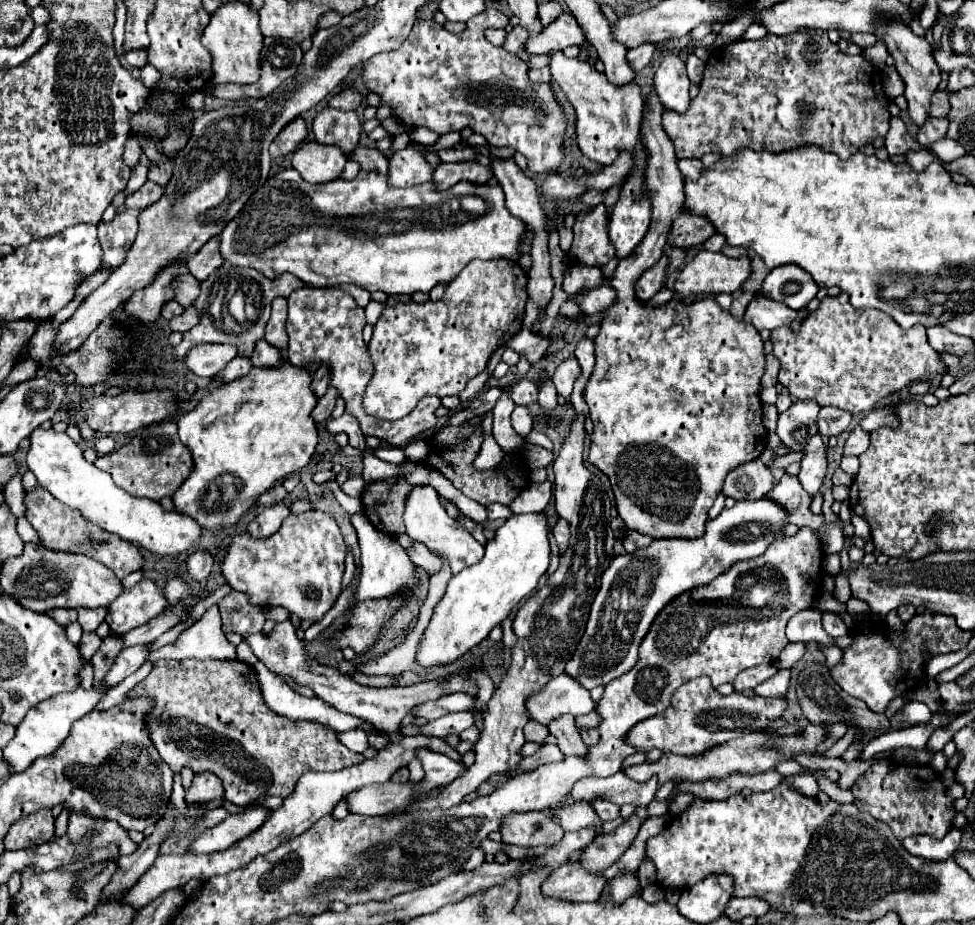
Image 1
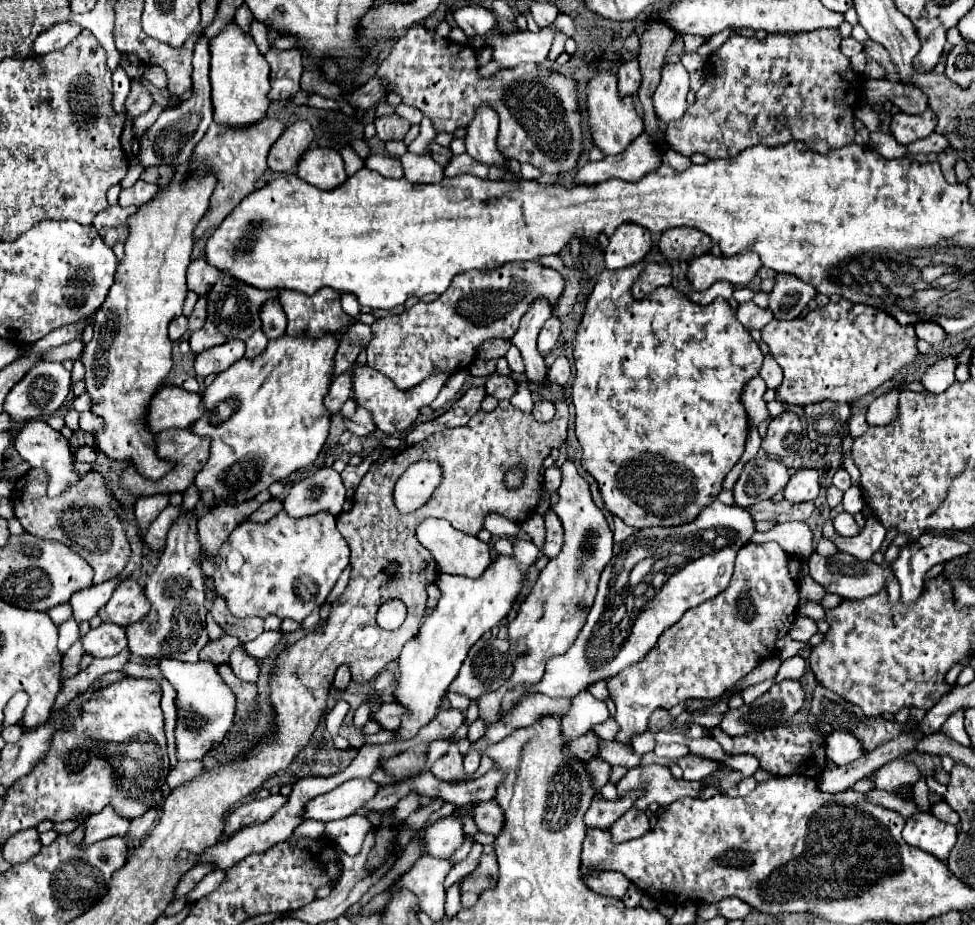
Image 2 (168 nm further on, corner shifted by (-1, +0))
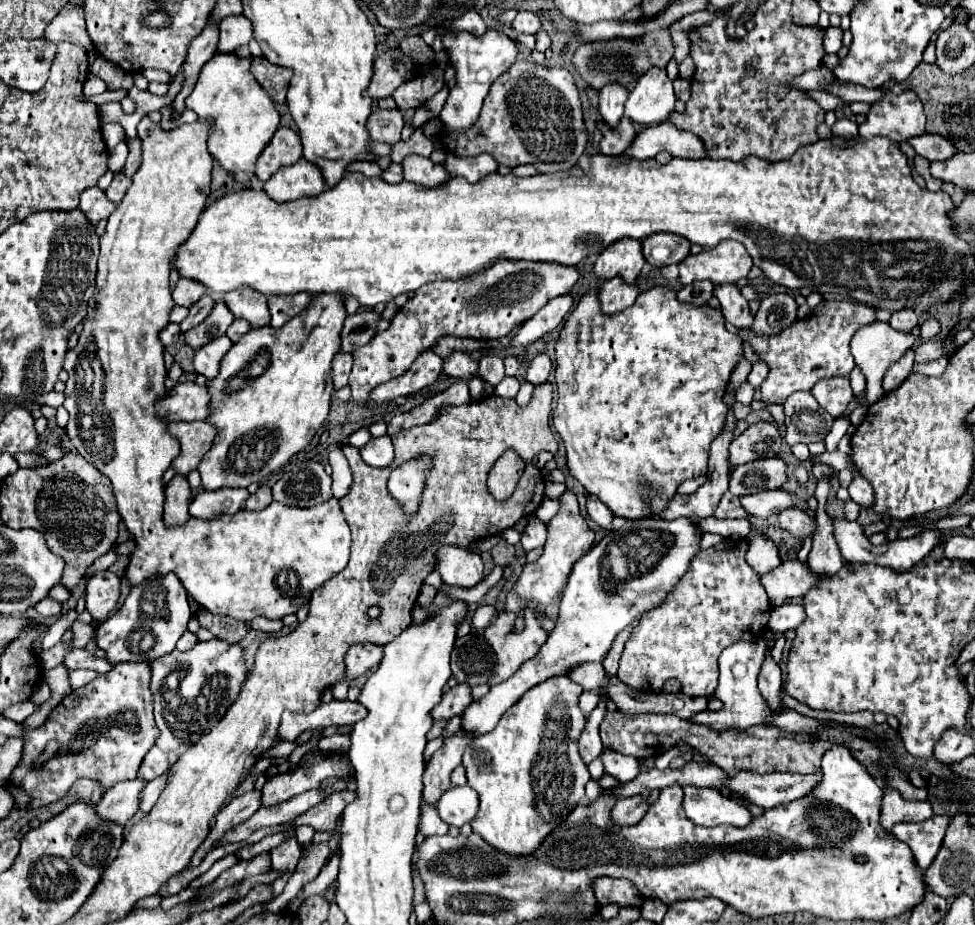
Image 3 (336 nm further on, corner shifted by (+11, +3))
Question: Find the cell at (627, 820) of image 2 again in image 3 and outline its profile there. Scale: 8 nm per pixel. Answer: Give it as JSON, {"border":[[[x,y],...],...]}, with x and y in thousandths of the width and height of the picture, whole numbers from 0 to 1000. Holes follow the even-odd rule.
{"border":[[[651,859],[651,862],[645,862],[645,864],[633,866],[629,877],[627,877],[627,885],[629,885],[631,892],[645,894],[645,892],[651,892],[662,881],[664,875],[666,875],[664,866],[657,859]]]}

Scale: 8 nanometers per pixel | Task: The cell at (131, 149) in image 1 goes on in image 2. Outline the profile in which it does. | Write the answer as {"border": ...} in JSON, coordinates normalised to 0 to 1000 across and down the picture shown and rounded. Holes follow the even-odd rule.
{"border":[[[134,86],[134,99],[132,99],[130,110],[128,110],[128,117],[132,119],[132,125],[138,128],[138,125],[151,121],[155,112],[157,112],[157,104],[155,104],[155,99],[145,91],[145,86]]]}

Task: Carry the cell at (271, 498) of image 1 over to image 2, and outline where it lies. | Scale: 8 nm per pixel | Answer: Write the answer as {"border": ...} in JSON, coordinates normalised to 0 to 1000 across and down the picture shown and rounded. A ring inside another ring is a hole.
{"border":[[[272,530],[264,534],[264,538],[257,538],[247,547],[221,547],[218,551],[214,551],[208,560],[204,560],[204,582],[208,595],[223,597],[227,588],[235,582],[239,571],[253,562],[276,538],[278,534]]]}

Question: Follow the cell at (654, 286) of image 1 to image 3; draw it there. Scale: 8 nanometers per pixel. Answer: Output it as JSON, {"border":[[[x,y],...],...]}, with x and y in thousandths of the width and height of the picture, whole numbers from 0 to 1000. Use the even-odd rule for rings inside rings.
{"border":[[[623,302],[616,306],[616,315],[614,315],[614,325],[618,332],[618,338],[635,338],[639,334],[643,334],[645,330],[651,328],[653,319],[655,319],[655,308],[653,306],[641,306],[639,302]]]}

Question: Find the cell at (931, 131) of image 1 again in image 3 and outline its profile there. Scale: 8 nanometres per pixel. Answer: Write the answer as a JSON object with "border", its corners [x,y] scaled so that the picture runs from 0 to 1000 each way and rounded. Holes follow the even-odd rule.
{"border":[[[908,98],[908,107],[904,107],[904,111],[893,114],[889,131],[881,135],[883,148],[891,150],[904,146],[918,155],[930,152],[932,148],[947,144],[949,144],[947,111],[941,107],[936,98],[928,98],[924,103],[914,103],[912,98]]]}

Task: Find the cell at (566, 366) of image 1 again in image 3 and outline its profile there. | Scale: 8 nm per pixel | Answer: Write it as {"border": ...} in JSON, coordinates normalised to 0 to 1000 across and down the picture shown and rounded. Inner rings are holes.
{"border":[[[559,382],[551,384],[551,386],[545,390],[543,399],[541,399],[541,412],[547,414],[547,416],[559,414],[559,412],[563,410],[563,405],[565,405],[565,397],[567,397],[567,392],[565,392],[565,388],[563,388]]]}

